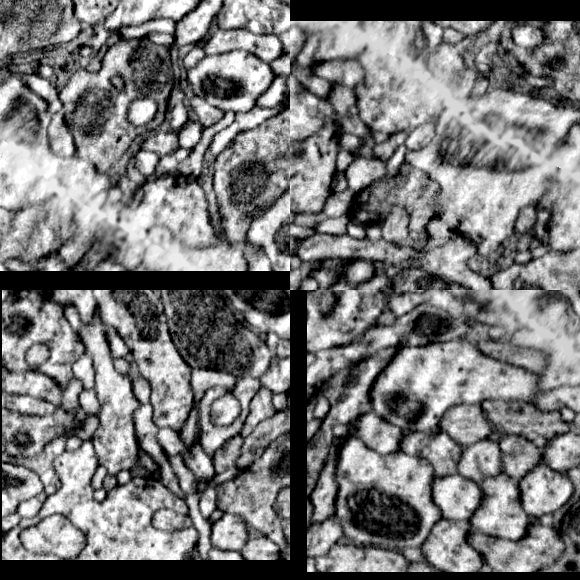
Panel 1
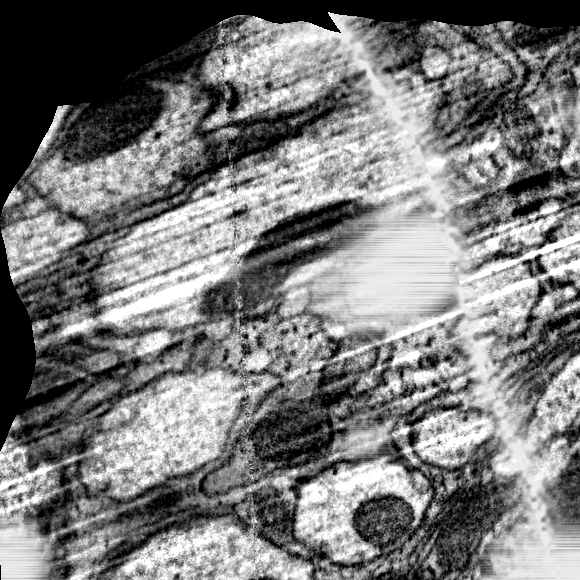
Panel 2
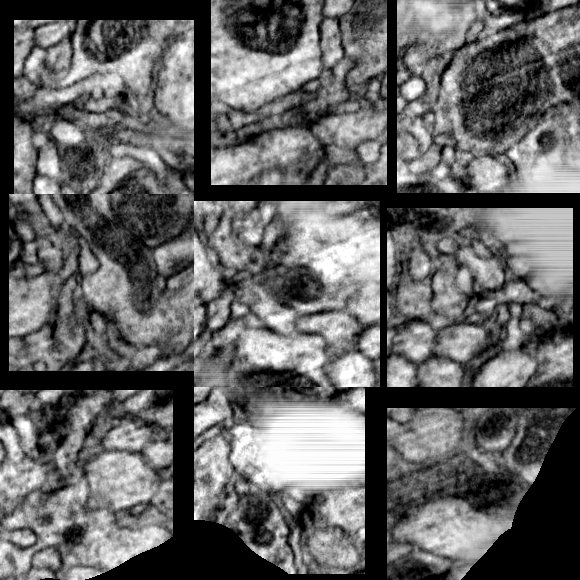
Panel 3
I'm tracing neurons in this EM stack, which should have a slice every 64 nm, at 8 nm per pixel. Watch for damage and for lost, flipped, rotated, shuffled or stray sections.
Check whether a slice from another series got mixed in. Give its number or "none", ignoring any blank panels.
2

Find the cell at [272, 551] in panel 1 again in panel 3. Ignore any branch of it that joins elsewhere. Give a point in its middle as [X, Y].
[156, 455]

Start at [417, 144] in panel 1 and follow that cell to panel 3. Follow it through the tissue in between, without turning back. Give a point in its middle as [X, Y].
[47, 36]

